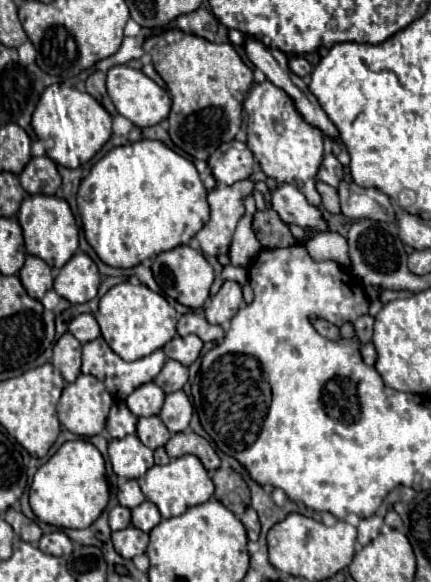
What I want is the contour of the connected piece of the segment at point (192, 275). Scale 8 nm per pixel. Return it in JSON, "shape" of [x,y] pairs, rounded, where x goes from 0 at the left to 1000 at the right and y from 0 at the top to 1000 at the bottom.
{"shape":[[[411,423],[406,430],[369,436],[369,443],[360,443],[350,450],[350,464],[355,464],[355,474],[369,488],[369,495],[425,526],[439,526],[439,529],[457,533],[485,512],[485,495],[494,488],[494,460],[471,443],[471,436],[448,430],[443,423]]]}

